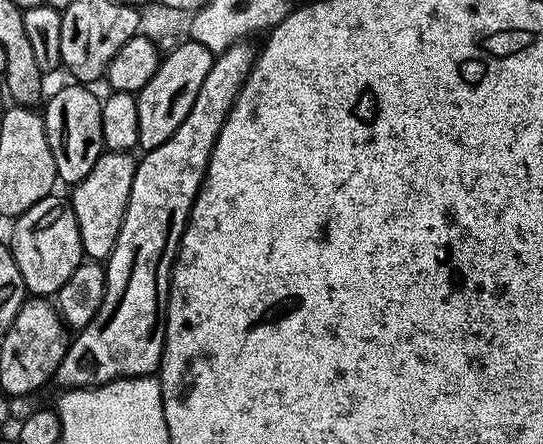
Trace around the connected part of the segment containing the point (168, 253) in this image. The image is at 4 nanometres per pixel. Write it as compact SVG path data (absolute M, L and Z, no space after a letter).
M247 40L232 44L228 50L214 57L211 70L207 70L207 78L203 78L203 87L195 97L187 118L179 122L179 130L175 130L167 142L148 149L144 153L145 157L137 160L123 226L119 230L115 250L105 264L103 306L99 306L99 314L95 314L95 318L91 318L91 322L87 322L87 326L74 335L77 337L69 353L62 360L60 357L55 368L55 380L62 384L62 389L93 388L112 380L124 380L126 376L153 376L160 369L161 355L165 349L165 312L169 309L169 278L173 275L173 262L177 259L177 248L181 244L189 212L201 191L205 169L209 166L209 156L213 153L217 136L225 125L229 111L233 109L233 103L237 101L243 82L253 68L257 52L250 44Z

